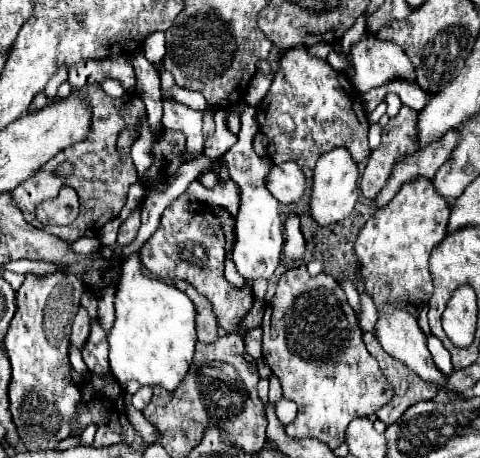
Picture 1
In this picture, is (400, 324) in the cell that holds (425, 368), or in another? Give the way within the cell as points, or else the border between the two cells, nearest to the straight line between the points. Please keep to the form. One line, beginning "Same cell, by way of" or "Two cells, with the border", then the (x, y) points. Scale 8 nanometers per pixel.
Same cell, by way of (408, 354)

